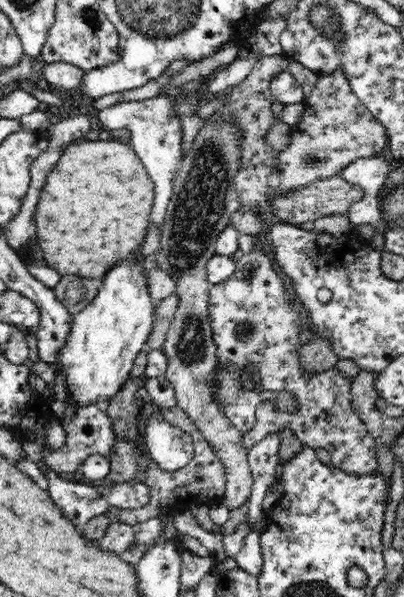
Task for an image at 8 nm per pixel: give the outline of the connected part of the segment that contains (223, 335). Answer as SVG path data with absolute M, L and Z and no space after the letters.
M255 246L250 252L246 252L242 257L236 259L236 268L230 279L211 286L210 307L208 309L210 325L214 333L214 343L216 344L217 358L219 360L231 360L231 363L239 364L239 368L246 368L251 364L251 370L257 370L259 385L255 387L257 391L269 389L269 391L291 391L295 399L299 401L301 409L301 423L287 423L287 427L257 427L249 430L247 435L242 435L243 446L251 449L253 445L259 443L267 434L279 434L283 428L291 429L295 437L303 444L311 446L313 449L323 448L329 451L332 457L330 465L353 475L372 475L378 471L378 455L376 443L369 433L367 426L360 420L360 417L351 408L350 387L351 379L347 378L336 368L329 371L321 371L317 378L304 375L300 369L300 351L302 347L299 335L305 329L304 319L299 315L295 306L291 304L287 296L287 287L283 284L283 276L275 271L271 266L271 258L264 249Z

